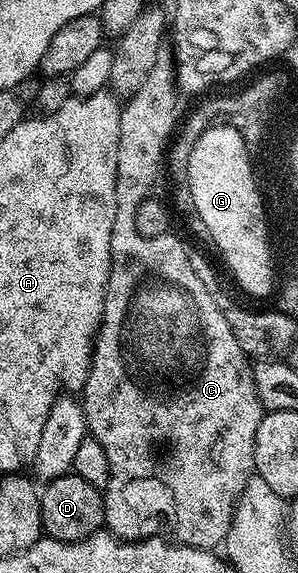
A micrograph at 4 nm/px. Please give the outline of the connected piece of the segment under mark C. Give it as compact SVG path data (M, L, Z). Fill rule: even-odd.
M162 52L155 60L155 66L151 68L147 81L140 86L139 92L135 92L132 98L124 103L121 111L119 164L115 180L115 204L117 207L115 208L115 224L111 228L113 263L105 293L105 311L101 317L101 326L97 330L97 337L93 340L93 359L85 381L83 405L88 433L95 440L99 440L99 444L103 444L103 452L107 452L109 483L103 487L103 497L105 500L105 526L108 533L114 534L118 540L139 542L147 538L158 537L162 533L161 529L172 518L177 518L178 524L181 525L180 545L217 548L224 543L227 532L233 526L233 513L237 507L237 499L240 498L241 490L254 473L255 432L261 423L263 407L261 397L257 394L253 383L250 359L239 348L239 340L235 340L235 332L231 332L231 324L227 324L227 316L223 316L219 304L215 304L211 292L207 292L203 280L199 280L198 267L193 266L192 260L189 259L188 248L176 238L176 233L170 232L163 236L144 238L139 236L139 232L135 228L135 220L133 219L135 208L139 208L139 204L143 204L143 200L154 193L153 185L157 182L157 173L160 170L162 173L167 147L179 126L177 98L179 99L179 87L175 77L175 62L168 53Z

